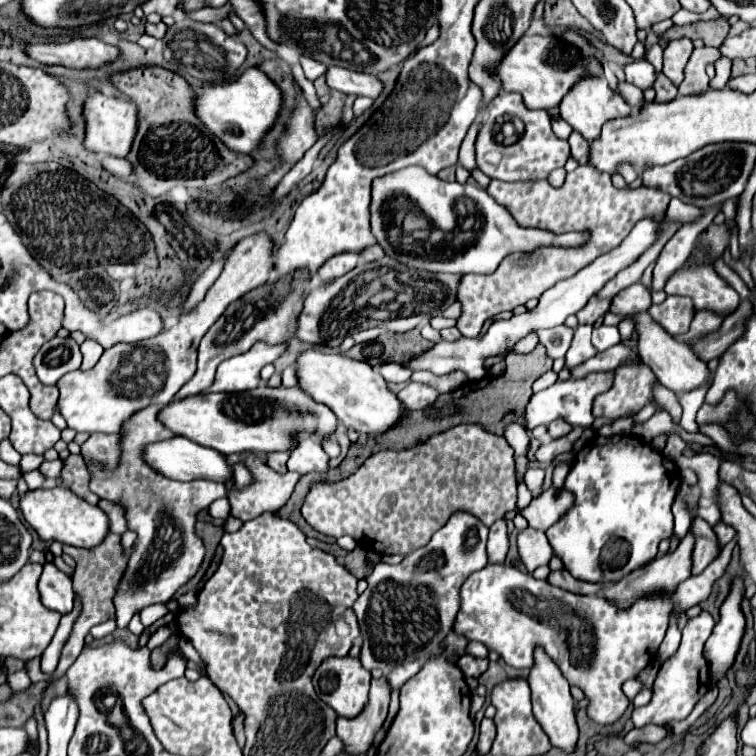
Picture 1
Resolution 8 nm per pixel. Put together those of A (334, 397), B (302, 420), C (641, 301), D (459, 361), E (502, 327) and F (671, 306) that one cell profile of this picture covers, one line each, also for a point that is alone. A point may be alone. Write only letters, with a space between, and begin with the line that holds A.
A
B
C
D E
F

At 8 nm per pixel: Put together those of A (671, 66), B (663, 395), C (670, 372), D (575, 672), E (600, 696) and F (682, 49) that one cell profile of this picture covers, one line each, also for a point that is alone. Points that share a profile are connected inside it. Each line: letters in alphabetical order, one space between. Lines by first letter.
A F
B
C
D E

